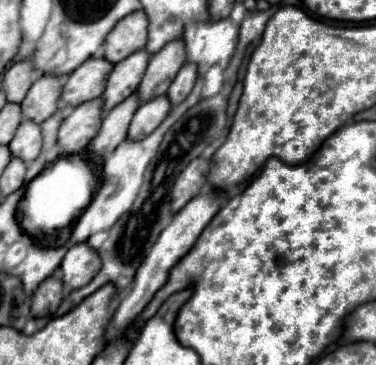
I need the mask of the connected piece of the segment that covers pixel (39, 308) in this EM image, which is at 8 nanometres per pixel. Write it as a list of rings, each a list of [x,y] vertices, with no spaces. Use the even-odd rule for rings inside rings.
[[[49,276],[39,284],[37,292],[33,294],[31,314],[51,316],[59,308],[61,300],[63,300],[63,280],[59,276]]]

